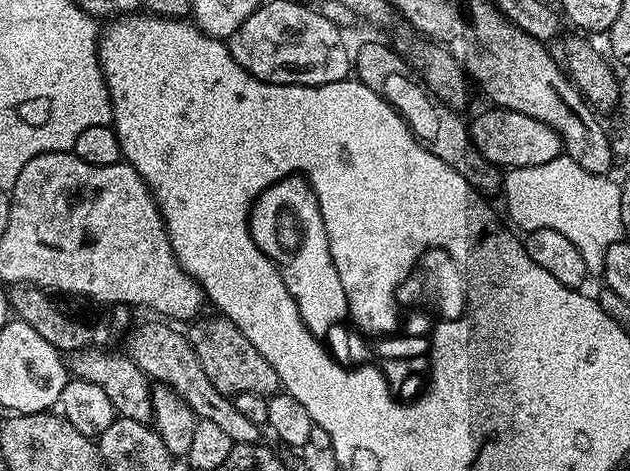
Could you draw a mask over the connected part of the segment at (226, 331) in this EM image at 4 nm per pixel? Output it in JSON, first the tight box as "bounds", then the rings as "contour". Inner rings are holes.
{"bounds":[188,314,280,396],"contour":[[[211,314],[211,319],[207,317],[199,318],[189,324],[188,338],[194,347],[196,357],[200,357],[200,366],[204,368],[204,373],[208,373],[208,381],[220,393],[228,396],[239,395],[240,393],[256,393],[257,395],[271,396],[279,390],[280,384],[276,369],[268,365],[264,353],[236,329],[236,325],[230,319],[222,318],[221,314]]]}

